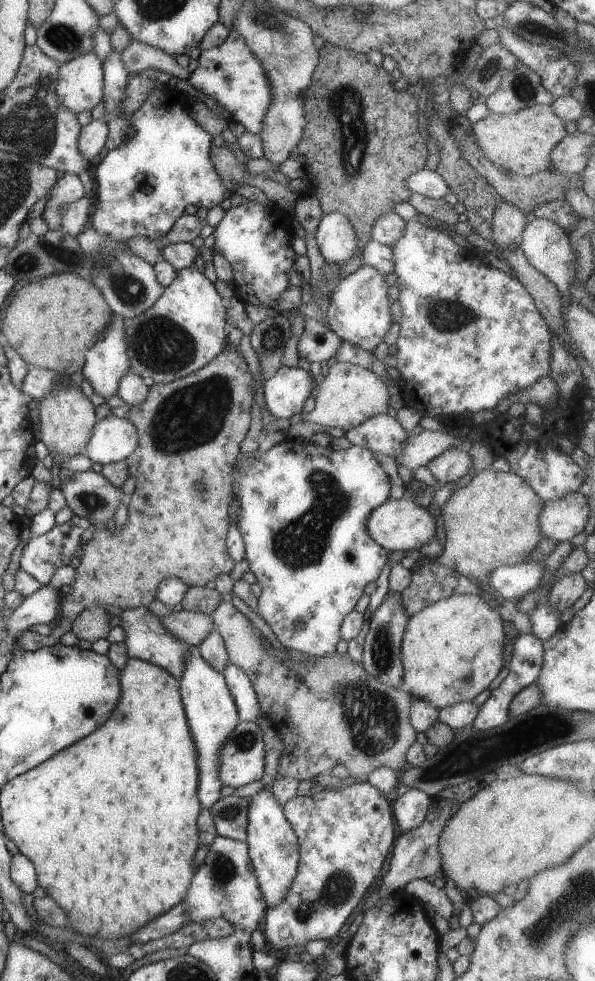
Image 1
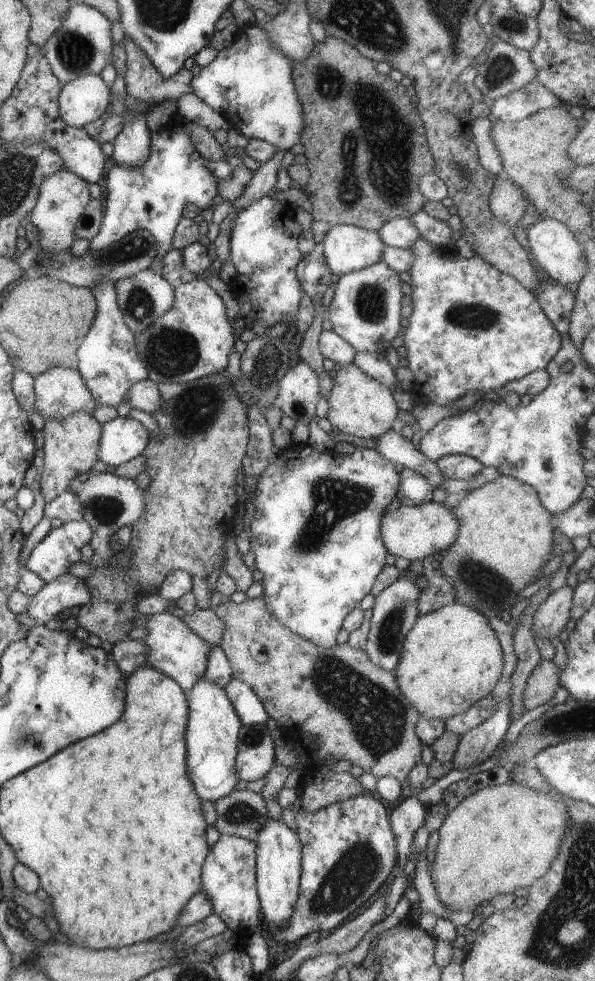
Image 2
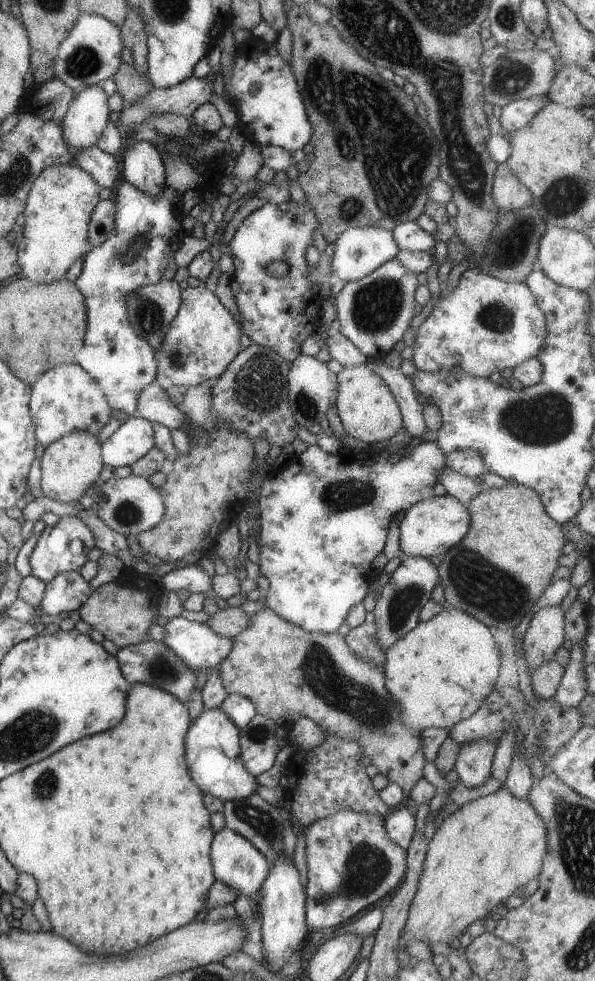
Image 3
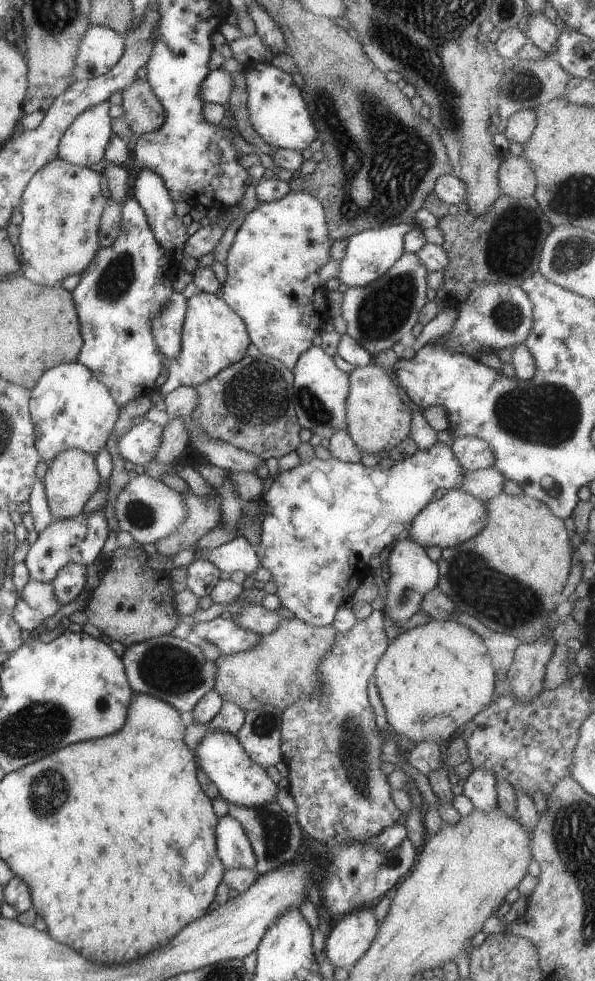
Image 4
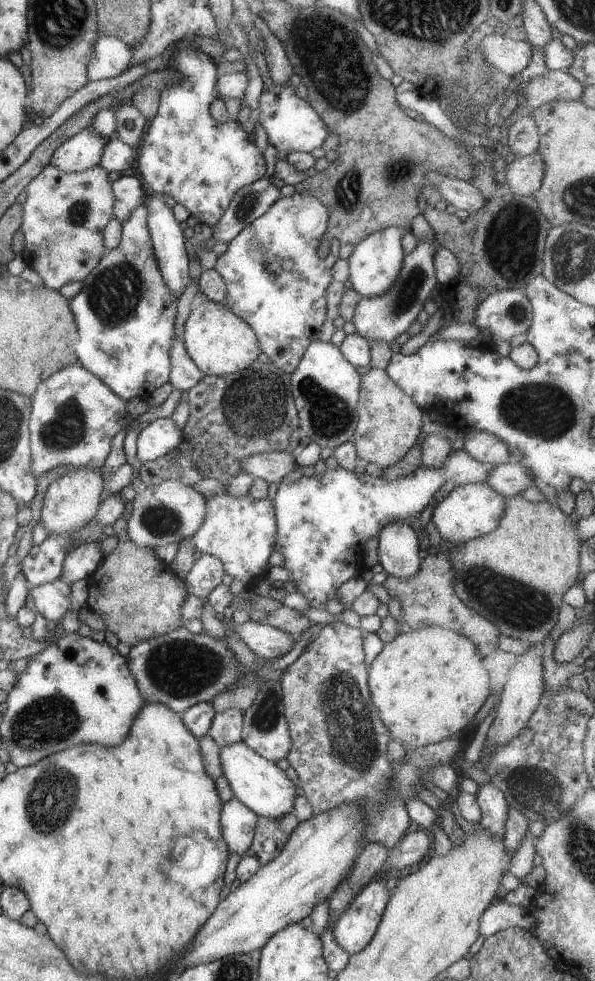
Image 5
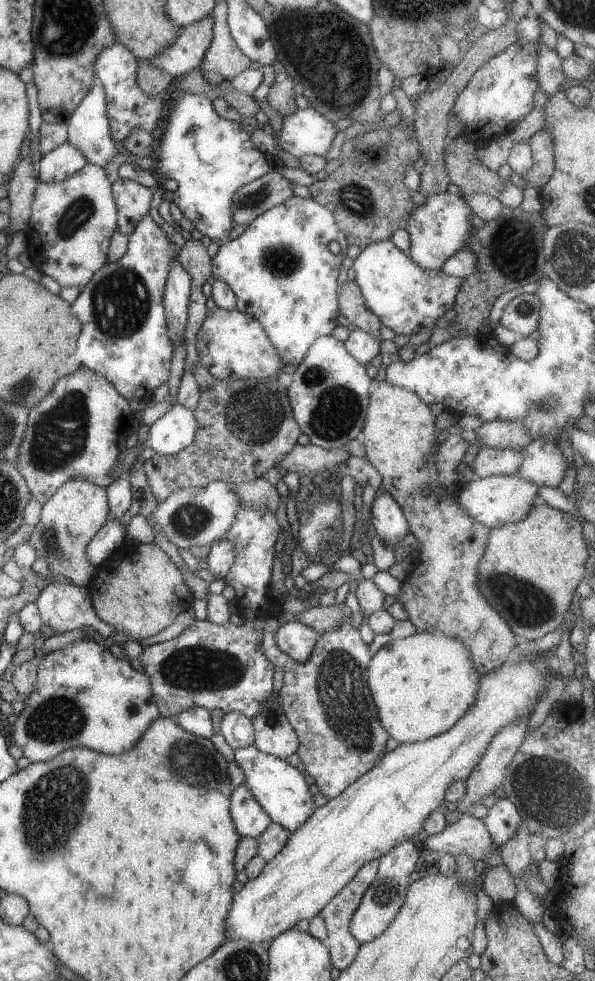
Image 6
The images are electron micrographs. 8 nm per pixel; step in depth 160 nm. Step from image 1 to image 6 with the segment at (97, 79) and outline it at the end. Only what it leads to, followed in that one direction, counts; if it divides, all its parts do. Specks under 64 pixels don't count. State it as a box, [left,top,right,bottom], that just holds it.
[36,141,87,183]

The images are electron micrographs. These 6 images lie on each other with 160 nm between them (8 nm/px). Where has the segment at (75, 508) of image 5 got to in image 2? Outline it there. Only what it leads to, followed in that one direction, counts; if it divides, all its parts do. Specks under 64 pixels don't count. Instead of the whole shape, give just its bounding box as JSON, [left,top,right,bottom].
[39,411,101,503]

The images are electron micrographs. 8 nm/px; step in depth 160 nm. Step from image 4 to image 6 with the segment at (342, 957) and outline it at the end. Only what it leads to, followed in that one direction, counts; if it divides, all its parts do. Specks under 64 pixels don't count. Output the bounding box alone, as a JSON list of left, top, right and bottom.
[349,839,418,944]

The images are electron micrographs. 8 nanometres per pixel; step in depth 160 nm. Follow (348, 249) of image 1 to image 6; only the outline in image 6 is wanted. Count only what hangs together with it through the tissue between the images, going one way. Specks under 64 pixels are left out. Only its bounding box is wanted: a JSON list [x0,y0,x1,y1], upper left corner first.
[352,240,463,336]

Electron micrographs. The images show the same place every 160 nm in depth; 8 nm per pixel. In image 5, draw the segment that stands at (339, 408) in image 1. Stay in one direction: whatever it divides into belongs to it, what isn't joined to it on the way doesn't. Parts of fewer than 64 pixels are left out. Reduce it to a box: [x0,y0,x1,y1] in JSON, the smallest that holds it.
[351,368,422,469]

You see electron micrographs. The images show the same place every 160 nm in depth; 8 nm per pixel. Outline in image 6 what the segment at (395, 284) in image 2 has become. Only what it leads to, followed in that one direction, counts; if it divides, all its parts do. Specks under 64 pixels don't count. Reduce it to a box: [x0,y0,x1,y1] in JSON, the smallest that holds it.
[405,191,472,271]

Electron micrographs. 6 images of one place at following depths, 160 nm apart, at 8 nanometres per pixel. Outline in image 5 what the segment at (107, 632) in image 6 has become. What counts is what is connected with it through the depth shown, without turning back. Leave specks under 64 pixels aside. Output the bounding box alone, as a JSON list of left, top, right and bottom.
[28,578,69,620]

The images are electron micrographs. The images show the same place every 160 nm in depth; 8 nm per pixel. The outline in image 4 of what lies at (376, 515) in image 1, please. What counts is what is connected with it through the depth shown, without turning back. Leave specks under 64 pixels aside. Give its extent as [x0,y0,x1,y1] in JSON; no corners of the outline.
[408,489,486,550]

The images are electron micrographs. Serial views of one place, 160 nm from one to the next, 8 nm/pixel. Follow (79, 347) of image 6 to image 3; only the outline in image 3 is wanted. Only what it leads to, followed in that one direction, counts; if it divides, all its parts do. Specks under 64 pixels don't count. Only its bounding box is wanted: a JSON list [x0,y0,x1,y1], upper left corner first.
[74,178,186,416]

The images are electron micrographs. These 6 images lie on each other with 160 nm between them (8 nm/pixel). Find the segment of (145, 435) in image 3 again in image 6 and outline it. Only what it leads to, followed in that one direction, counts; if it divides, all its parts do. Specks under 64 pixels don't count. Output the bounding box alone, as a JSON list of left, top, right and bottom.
[145,403,196,455]

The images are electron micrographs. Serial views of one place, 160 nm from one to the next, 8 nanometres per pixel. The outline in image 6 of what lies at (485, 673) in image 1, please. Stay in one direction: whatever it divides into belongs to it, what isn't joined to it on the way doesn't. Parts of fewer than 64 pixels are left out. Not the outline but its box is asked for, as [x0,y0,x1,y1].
[366,633,481,743]

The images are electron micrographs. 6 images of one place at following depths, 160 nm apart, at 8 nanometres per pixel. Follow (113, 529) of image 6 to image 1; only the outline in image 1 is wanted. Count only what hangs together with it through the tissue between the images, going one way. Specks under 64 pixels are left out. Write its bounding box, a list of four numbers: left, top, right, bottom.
[3,585,64,640]

